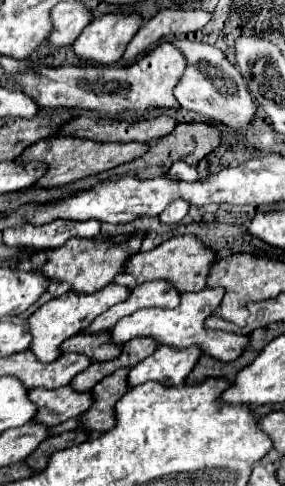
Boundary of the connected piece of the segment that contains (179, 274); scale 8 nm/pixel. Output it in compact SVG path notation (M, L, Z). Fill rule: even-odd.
M186 234L186 236L176 236L172 240L166 240L164 244L156 246L150 252L132 254L124 264L124 270L126 274L136 278L136 284L150 282L150 280L166 280L182 294L182 292L198 292L204 288L208 270L214 260L216 254L212 250L206 250L204 244L200 244L194 236Z

